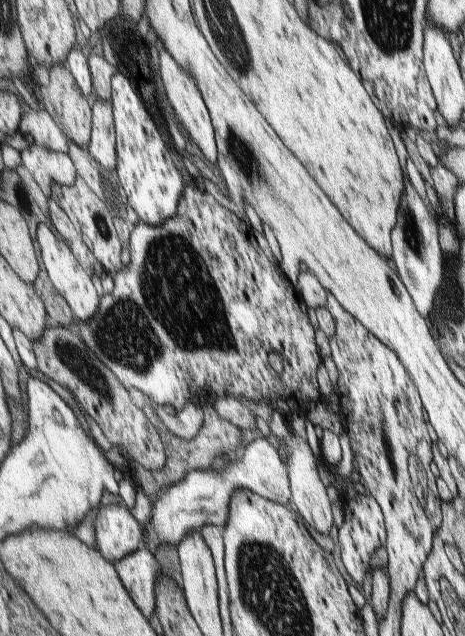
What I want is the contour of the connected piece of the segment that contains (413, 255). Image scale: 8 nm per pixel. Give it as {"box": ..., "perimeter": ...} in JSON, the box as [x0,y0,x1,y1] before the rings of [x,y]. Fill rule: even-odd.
{"box":[391,177,443,320],"perimeter":[[[405,177],[405,193],[401,196],[397,225],[391,231],[391,239],[392,258],[399,271],[399,277],[406,284],[415,307],[428,320],[432,317],[435,297],[443,283],[443,251],[437,241],[437,223],[423,203],[421,197],[415,193],[413,184],[409,183],[409,177]]]}

